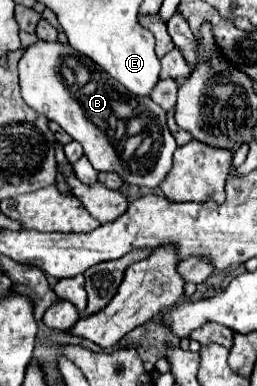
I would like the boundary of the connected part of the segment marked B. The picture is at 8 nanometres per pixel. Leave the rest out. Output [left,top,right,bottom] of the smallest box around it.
[18,41,176,187]

